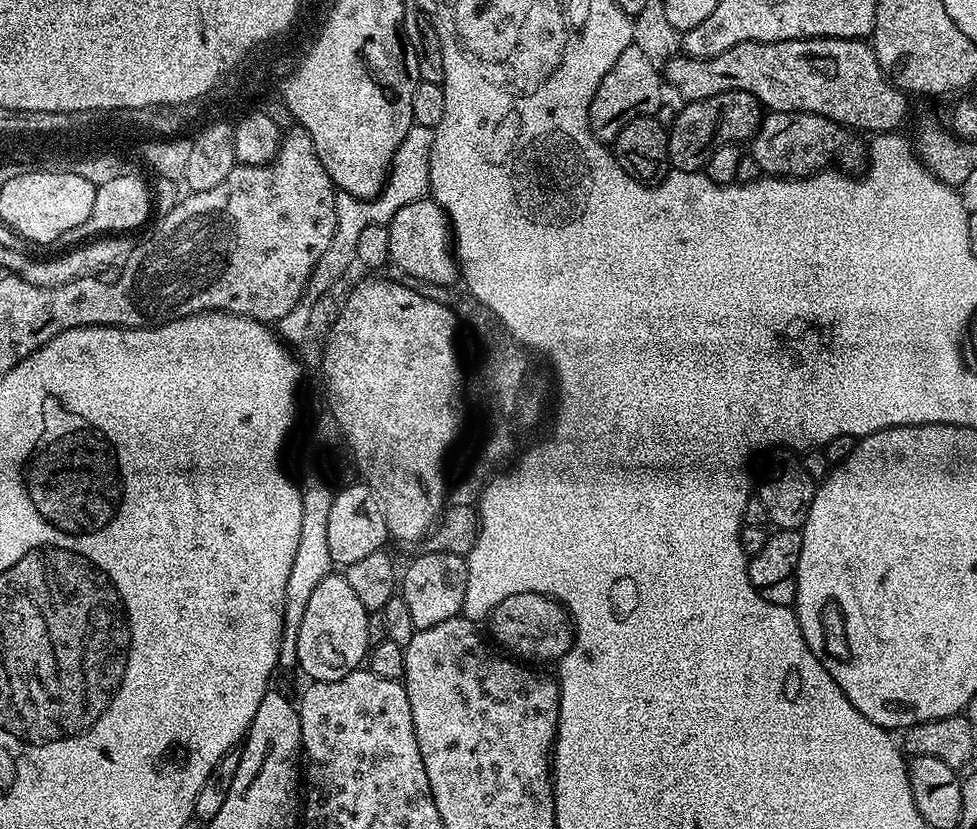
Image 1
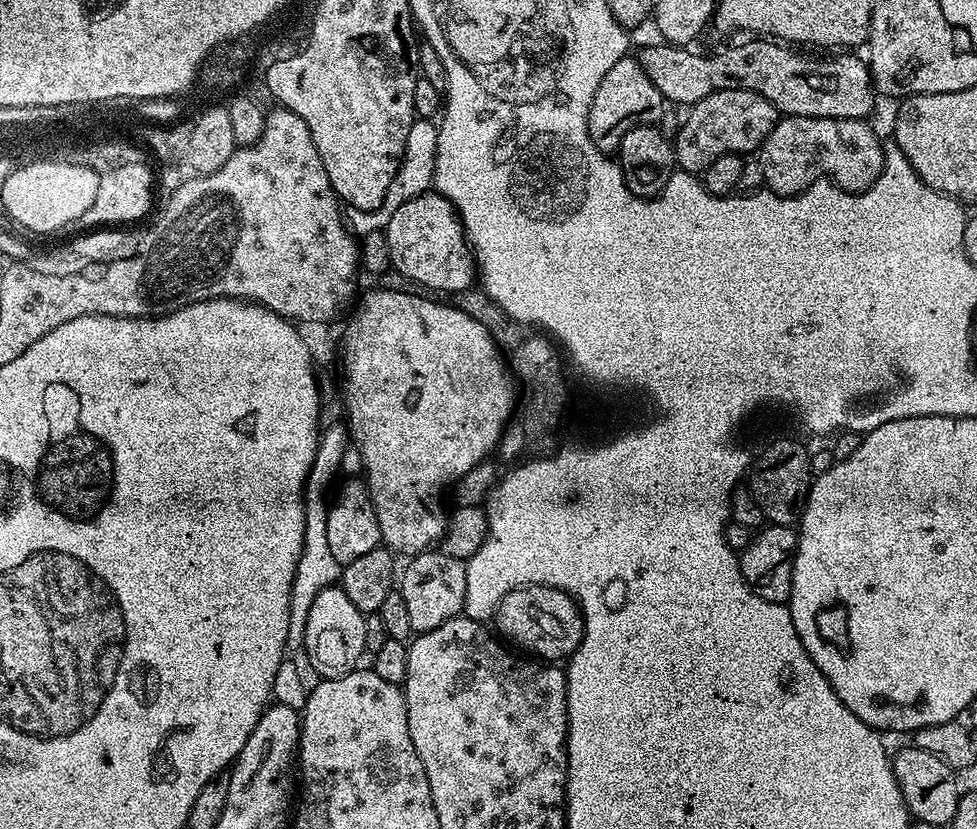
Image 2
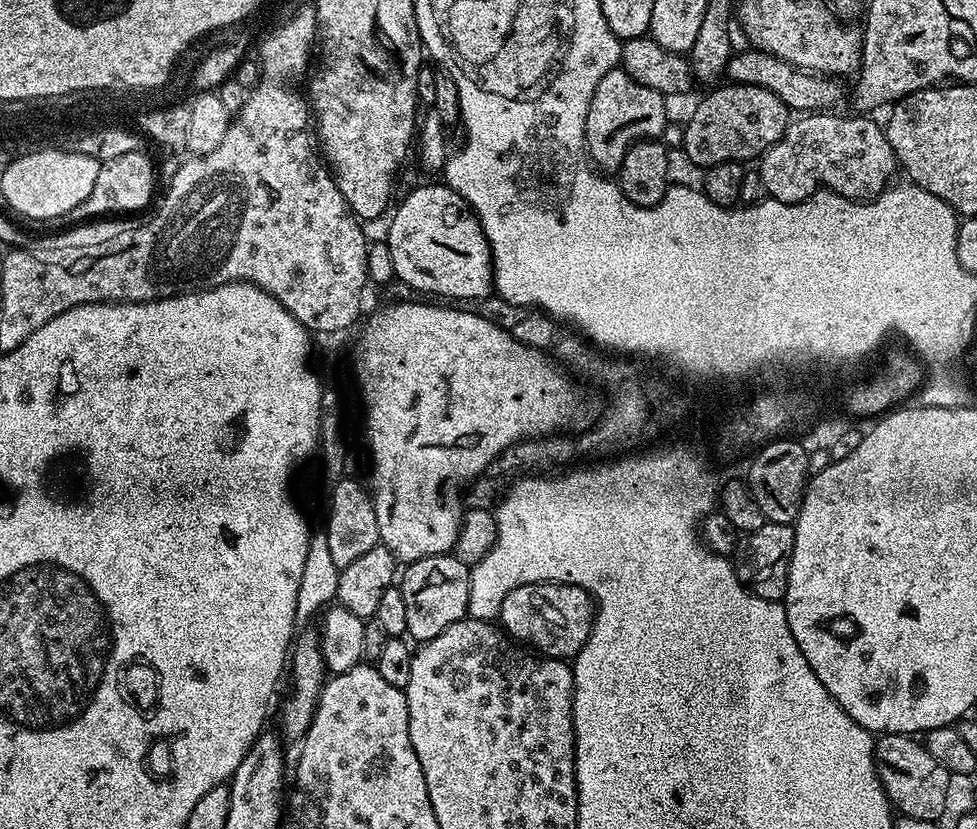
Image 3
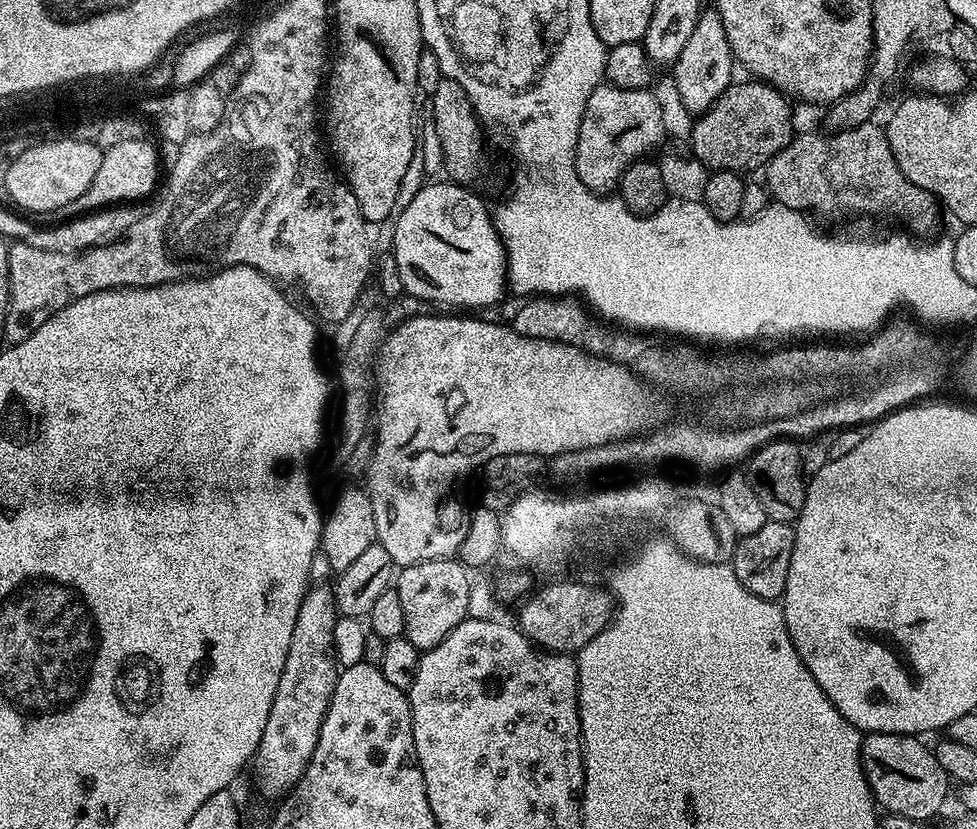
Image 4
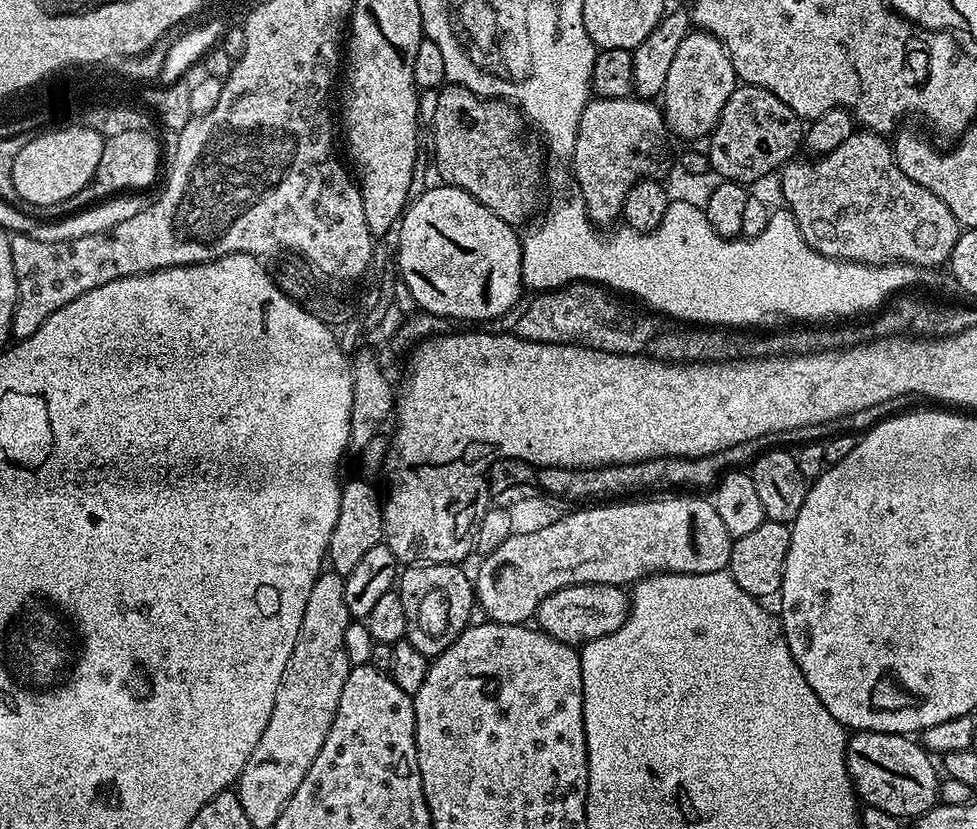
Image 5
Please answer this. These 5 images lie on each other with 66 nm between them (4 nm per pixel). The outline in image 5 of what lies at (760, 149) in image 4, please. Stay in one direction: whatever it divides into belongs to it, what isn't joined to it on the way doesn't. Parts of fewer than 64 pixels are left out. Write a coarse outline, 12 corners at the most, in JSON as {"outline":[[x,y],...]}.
{"outline":[[741,83],[707,137],[711,171],[745,186],[801,151],[805,121]]}

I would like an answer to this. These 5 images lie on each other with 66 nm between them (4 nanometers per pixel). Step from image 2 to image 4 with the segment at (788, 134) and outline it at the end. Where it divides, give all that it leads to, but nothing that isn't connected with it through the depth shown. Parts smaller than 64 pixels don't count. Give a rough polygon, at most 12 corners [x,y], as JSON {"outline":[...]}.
{"outline":[[879,123],[797,131],[763,169],[775,203],[901,216],[935,230],[936,197]]}

